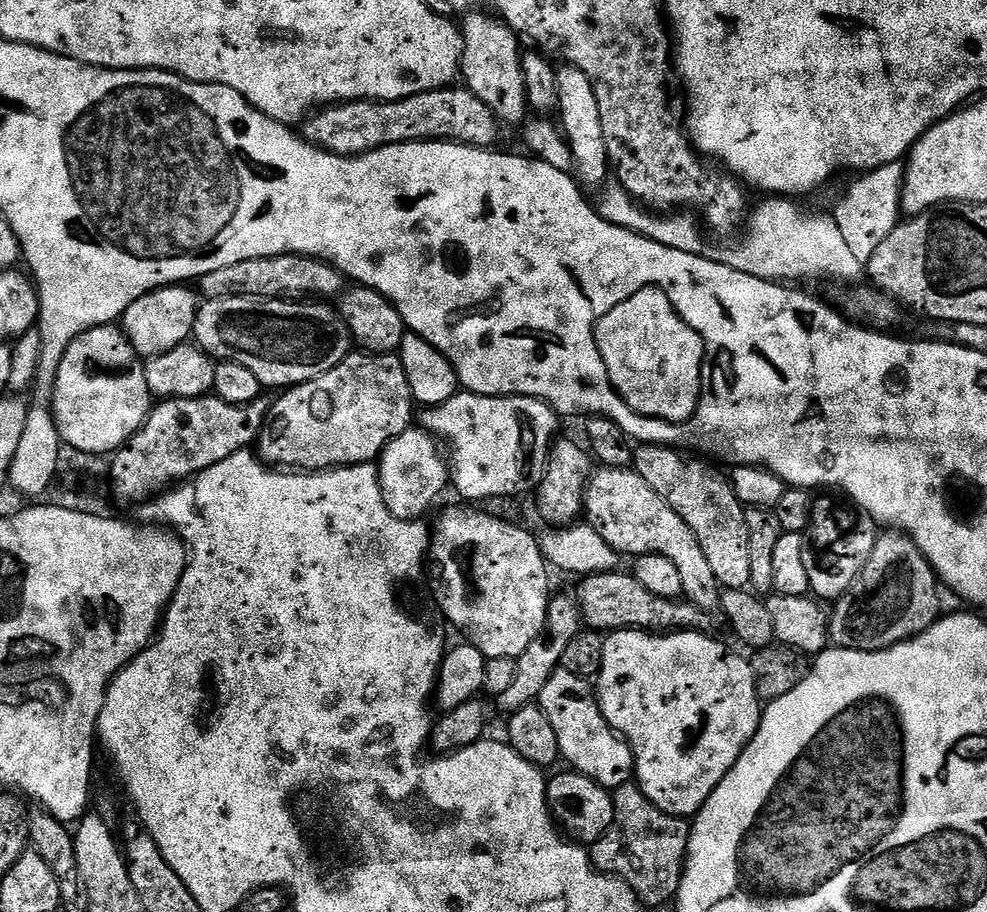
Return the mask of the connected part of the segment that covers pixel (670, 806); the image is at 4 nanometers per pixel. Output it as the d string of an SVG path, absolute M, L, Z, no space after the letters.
M625 630L611 633L603 641L603 652L599 672L594 676L594 699L599 705L600 713L604 720L614 729L629 747L632 748L634 761L634 780L640 792L659 812L665 812L667 816L679 816L681 818L695 817L696 813L704 807L704 803L710 798L710 794L719 784L729 770L736 765L736 759L744 752L744 747L752 740L756 728L760 725L762 715L762 702L756 696L753 688L752 665L744 660L736 652L731 652L724 644L711 640L700 630L686 632L673 632L671 634L653 634L651 632L637 632Z

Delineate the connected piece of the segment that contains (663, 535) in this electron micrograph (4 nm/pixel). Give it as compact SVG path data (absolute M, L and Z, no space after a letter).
M597 467L588 477L588 486L584 490L583 515L587 523L591 524L593 530L618 554L626 555L629 558L638 556L669 556L679 558L688 552L688 547L693 547L692 532L682 522L679 514L672 509L657 492L650 490L646 482L631 467L627 468L607 468Z

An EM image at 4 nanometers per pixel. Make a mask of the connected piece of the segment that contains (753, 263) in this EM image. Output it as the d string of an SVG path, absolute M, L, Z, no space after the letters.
M765 197L757 207L756 205L749 211L747 215L742 233L744 232L742 238L736 240L737 238L730 238L725 241L726 246L708 246L706 247L705 242L700 238L700 232L698 226L694 219L693 215L690 215L686 212L676 212L673 214L653 214L645 209L642 209L638 206L631 206L632 208L618 208L612 210L609 213L607 212L606 218L611 221L612 224L622 225L624 228L630 229L632 232L637 232L641 236L649 237L652 241L661 242L664 246L668 246L670 249L685 251L695 256L704 255L708 260L718 262L719 265L724 265L730 267L730 269L738 270L739 273L750 274L751 277L762 278L763 280L771 280L773 282L786 281L786 282L796 282L792 280L812 280L818 278L820 280L832 280L834 282L850 282L849 284L859 283L860 276L863 277L864 274L864 265L858 262L858 258L851 253L851 249L848 249L847 243L843 240L842 230L839 229L835 215L831 213L828 214L808 214L806 212L800 212L799 208L795 205L795 201L788 199L787 197Z

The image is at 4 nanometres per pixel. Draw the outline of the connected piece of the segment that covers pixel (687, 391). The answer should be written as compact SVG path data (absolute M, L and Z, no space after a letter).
M644 287L636 291L630 298L604 314L593 328L593 332L596 349L606 362L608 380L632 412L677 426L691 421L700 400L704 343L701 336L680 318L661 288Z

